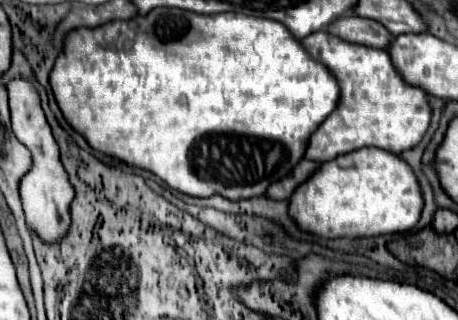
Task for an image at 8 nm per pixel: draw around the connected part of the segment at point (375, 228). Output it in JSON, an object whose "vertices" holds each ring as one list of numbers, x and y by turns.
{"vertices":[[374,147,322,163,306,185,298,185,288,205,288,215,302,231,326,239,402,233,418,223,420,211,422,193,410,165,398,155]]}

